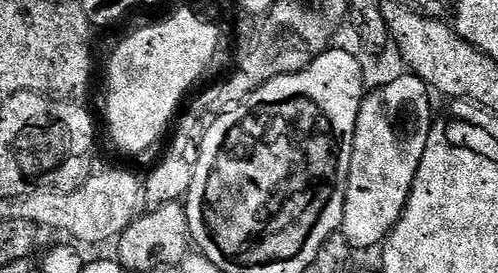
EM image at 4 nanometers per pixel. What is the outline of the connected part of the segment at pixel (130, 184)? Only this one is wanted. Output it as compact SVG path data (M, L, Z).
M116 168L93 173L80 188L73 192L59 190L36 190L26 194L30 202L22 204L24 220L36 222L49 231L64 232L76 239L77 243L111 243L138 219L147 209L141 177Z

